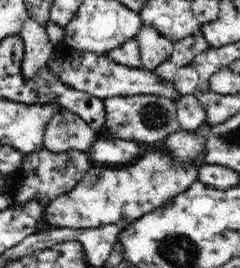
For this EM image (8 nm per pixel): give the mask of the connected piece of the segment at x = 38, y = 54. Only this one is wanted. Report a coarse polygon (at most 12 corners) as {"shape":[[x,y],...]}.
{"shape":[[29,18],[20,31],[22,77],[34,80],[57,50]]}

